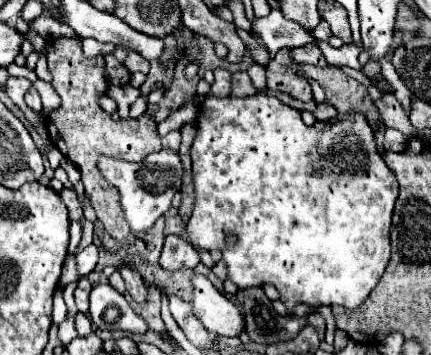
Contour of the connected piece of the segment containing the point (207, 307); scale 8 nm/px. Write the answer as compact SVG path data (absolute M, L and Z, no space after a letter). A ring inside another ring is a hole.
M194 274L190 282L192 312L196 312L196 318L218 336L238 336L244 330L240 310L224 294L220 294L206 276Z

